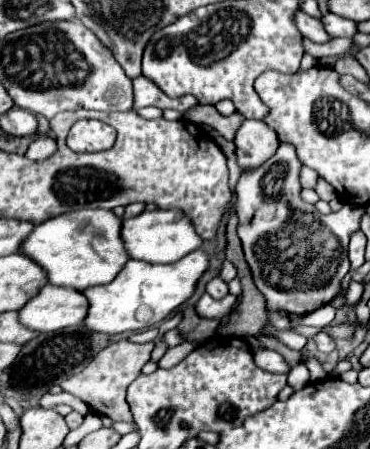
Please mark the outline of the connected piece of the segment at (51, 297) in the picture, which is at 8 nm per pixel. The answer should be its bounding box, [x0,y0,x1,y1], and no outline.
[19,284,89,332]

